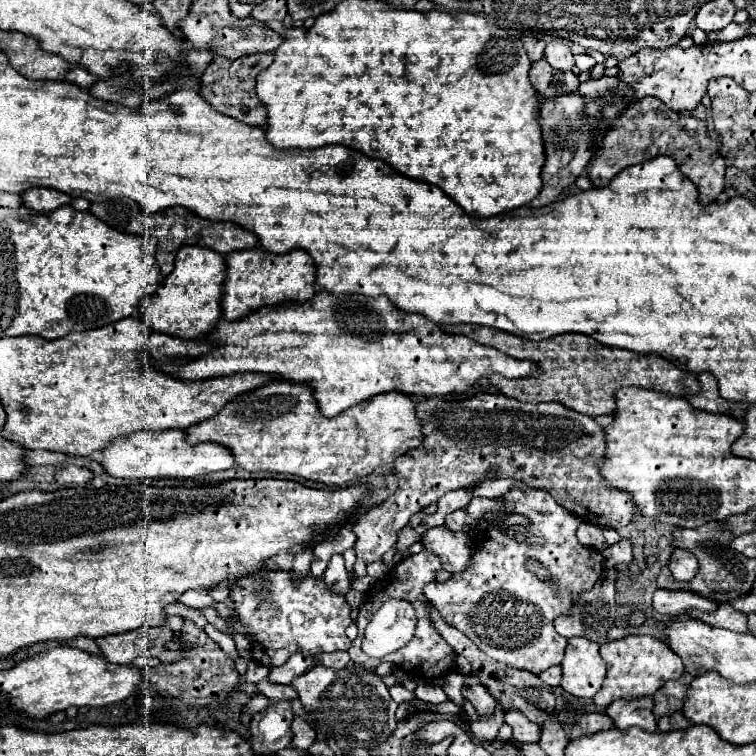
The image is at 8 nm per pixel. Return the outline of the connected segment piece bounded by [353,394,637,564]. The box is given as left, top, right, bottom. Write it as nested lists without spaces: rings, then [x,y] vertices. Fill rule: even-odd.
[[[475,394],[473,398],[463,398],[463,400],[435,396],[431,400],[419,400],[417,412],[425,434],[423,446],[409,450],[407,456],[401,458],[403,464],[399,462],[401,468],[395,470],[399,478],[399,486],[395,494],[385,502],[381,502],[379,506],[375,506],[375,510],[371,508],[367,514],[361,514],[359,520],[353,524],[353,532],[357,536],[353,550],[357,558],[365,560],[365,564],[379,562],[383,554],[395,546],[397,532],[406,526],[415,512],[421,511],[427,505],[437,503],[437,500],[451,490],[479,482],[491,466],[497,468],[499,478],[515,478],[515,480],[523,480],[525,484],[531,484],[533,488],[559,492],[561,496],[557,496],[557,504],[577,514],[581,520],[593,522],[597,526],[619,530],[627,526],[637,512],[631,496],[607,488],[607,482],[599,474],[599,468],[603,468],[603,460],[607,460],[605,438],[603,438],[603,428],[595,422],[595,418],[587,414],[579,414],[559,402],[527,404],[515,398],[507,398],[503,394]]]

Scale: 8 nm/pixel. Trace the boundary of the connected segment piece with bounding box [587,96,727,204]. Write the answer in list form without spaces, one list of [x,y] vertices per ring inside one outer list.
[[[653,96],[635,100],[631,104],[631,108],[627,108],[623,112],[621,120],[617,120],[615,126],[603,138],[599,154],[597,154],[595,162],[589,164],[587,174],[597,188],[603,188],[621,170],[625,170],[633,164],[639,164],[643,160],[651,160],[659,154],[667,154],[667,156],[675,158],[679,170],[699,188],[699,202],[711,204],[717,200],[717,196],[721,194],[721,190],[725,186],[727,160],[719,152],[719,140],[709,138],[705,132],[707,132],[707,126],[703,120],[699,120],[691,114],[675,112]]]

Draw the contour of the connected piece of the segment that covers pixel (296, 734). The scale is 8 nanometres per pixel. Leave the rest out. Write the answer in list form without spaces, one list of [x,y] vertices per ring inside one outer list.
[[[295,716],[293,724],[291,724],[291,730],[293,730],[293,740],[291,740],[291,748],[297,748],[297,750],[303,750],[303,752],[309,752],[311,744],[315,742],[315,730],[299,716]]]

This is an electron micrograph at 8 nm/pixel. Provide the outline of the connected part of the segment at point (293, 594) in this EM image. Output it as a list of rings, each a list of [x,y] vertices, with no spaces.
[[[261,570],[251,576],[245,576],[231,588],[231,598],[235,602],[235,614],[249,626],[249,640],[263,648],[263,656],[259,658],[265,666],[281,666],[289,660],[295,652],[305,654],[319,654],[319,652],[335,652],[335,650],[349,650],[351,640],[345,634],[345,628],[351,624],[351,608],[343,596],[335,596],[327,590],[321,578],[307,576],[299,582],[293,582],[289,572],[283,570]]]

